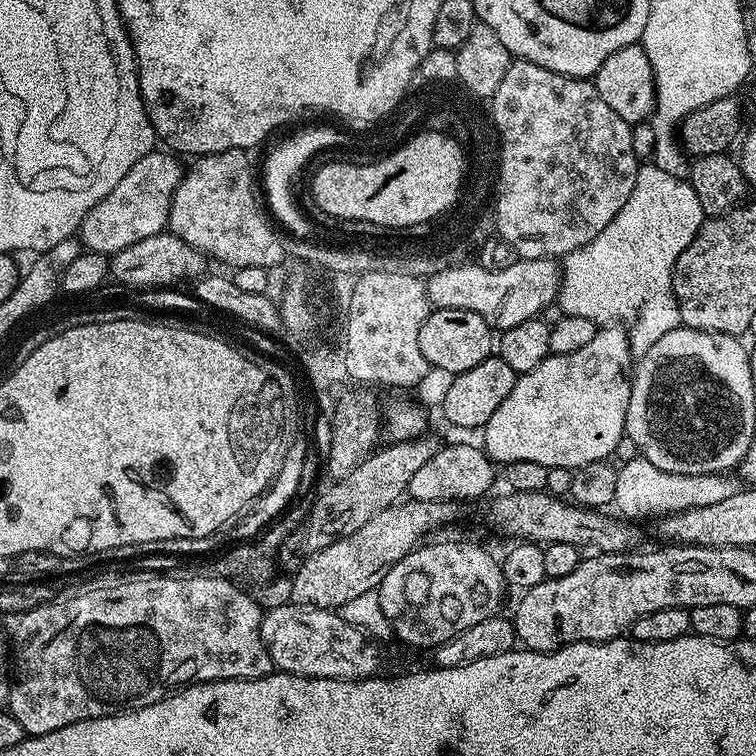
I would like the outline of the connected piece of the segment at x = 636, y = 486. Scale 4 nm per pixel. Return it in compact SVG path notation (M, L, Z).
M643 458L635 459L626 461L624 465L621 463L616 470L618 482L614 489L614 504L615 507L620 507L625 512L621 513L628 518L636 518L632 516L648 516L651 512L667 514L670 512L694 510L698 506L714 506L714 502L723 502L726 498L734 498L734 494L742 491L741 481L732 474L721 474L719 472L702 474L701 476L695 476L694 474L670 474L670 470L658 470L658 466L654 466L654 462Z

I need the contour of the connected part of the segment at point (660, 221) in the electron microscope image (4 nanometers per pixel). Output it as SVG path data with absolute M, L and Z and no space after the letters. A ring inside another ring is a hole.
M651 162L641 163L634 190L630 190L630 198L626 198L626 206L618 210L614 222L610 222L610 226L606 226L598 238L563 257L558 297L560 309L566 316L590 318L598 326L622 326L628 334L628 345L633 357L644 356L646 350L658 342L658 338L681 327L672 275L682 250L690 246L705 219L702 202L698 202L698 194L694 194L688 180L674 178L674 174L658 170L658 166Z

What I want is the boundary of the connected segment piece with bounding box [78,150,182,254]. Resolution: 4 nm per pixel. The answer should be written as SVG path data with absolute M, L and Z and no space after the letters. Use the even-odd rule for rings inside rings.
M153 150L138 158L138 162L130 166L126 178L122 178L122 182L118 182L118 186L114 186L114 190L110 190L110 194L106 194L106 198L95 204L86 218L82 218L78 239L87 251L111 254L126 250L126 246L134 246L134 242L142 242L142 238L150 238L167 229L168 214L174 190L180 184L182 167L175 155L160 151Z

